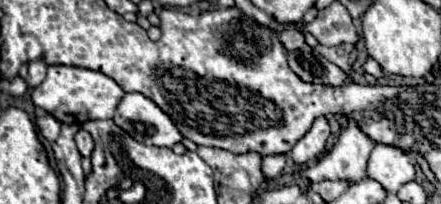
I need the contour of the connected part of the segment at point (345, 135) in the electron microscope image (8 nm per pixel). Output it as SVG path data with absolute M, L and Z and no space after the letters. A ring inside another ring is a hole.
M356 123L346 125L338 143L316 163L302 169L300 175L308 177L312 183L320 181L348 181L360 183L366 177L366 159L374 147Z

